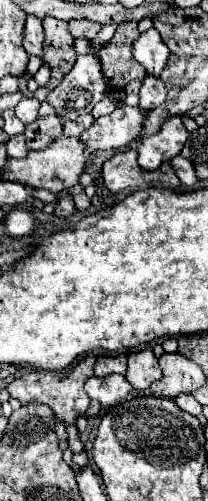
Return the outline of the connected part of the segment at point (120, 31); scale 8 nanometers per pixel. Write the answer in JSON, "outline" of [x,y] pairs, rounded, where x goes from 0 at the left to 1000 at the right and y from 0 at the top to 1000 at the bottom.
{"outline":[[[572,46],[543,78],[495,94],[495,102],[476,102],[476,118],[495,126],[495,154],[534,186],[591,182],[601,170],[639,158],[678,162],[697,154],[688,130],[668,130],[630,106],[630,86],[649,74],[668,74],[659,46]]]}

